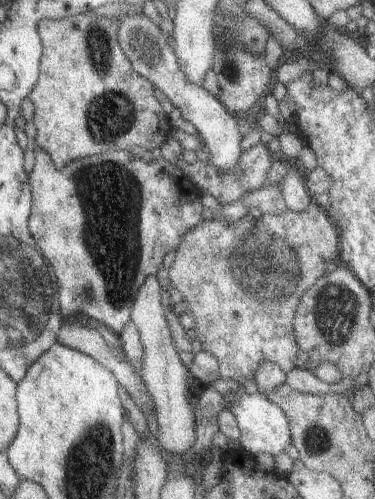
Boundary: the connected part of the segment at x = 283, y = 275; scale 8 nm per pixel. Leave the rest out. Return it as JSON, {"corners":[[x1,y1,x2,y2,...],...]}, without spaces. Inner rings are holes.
{"corners":[[311,200,311,204,303,210,303,212,293,212,293,210,285,210,279,216,271,216,271,214,261,214,261,218,251,218,249,214,243,216,241,220,235,220,233,224,223,224,215,218,203,218,197,226,193,226,191,230,187,230,181,236,179,246,175,248,175,260,167,270,167,292,171,294,173,290,177,290,183,298,183,306,185,312,191,314,193,318,193,328,191,328,191,338,199,340,201,344,201,352,209,352,215,360,217,360,217,374,219,380,233,380,239,384,239,388,243,388,243,382,247,378,255,376,255,370,259,366,259,362,273,362,277,364,285,374,289,374,295,368,295,356,297,356,297,342,295,342,295,334,293,334,293,316,295,316,295,306,301,300,303,292,307,288,311,288,311,284,315,284,315,280,319,280,325,272,327,272,327,264,329,262,337,262,337,254,339,254,339,230,333,224,333,220,327,214,327,208,319,206,315,200]]}

